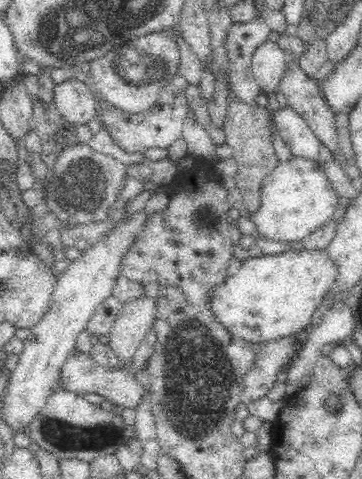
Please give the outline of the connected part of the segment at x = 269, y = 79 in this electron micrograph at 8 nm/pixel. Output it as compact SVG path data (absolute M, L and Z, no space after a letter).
M274 37L256 50L251 69L260 92L270 95L279 90L286 58L286 53L278 47Z

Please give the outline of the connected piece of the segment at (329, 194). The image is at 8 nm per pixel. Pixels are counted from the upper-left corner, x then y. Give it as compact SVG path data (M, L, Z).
M291 155L290 158L280 161L266 175L260 201L260 208L250 214L260 236L289 242L302 241L310 232L330 221L339 196L318 160Z

